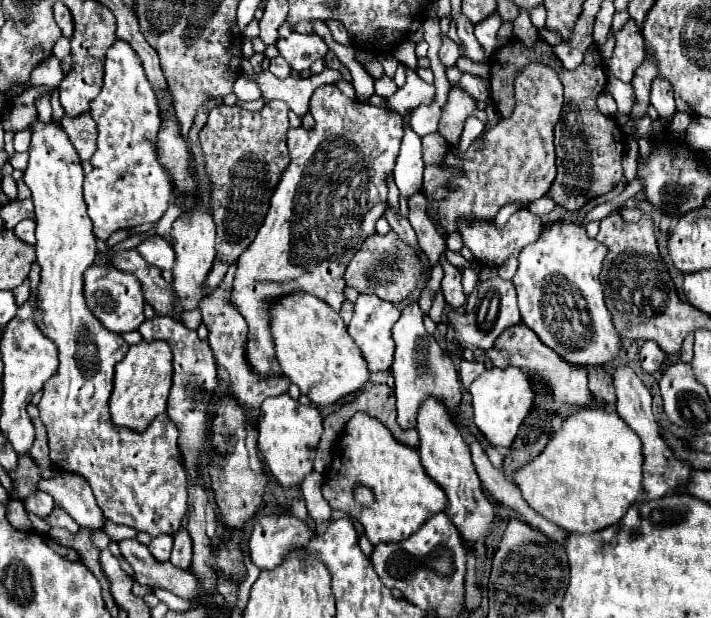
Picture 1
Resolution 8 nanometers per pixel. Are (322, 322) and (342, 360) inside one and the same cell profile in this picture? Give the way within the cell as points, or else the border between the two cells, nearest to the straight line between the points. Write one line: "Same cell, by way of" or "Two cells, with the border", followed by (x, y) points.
Same cell, by way of (337, 358)

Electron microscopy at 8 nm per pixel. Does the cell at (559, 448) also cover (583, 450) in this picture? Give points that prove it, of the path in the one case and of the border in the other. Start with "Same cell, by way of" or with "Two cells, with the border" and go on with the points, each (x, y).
Same cell, by way of (571, 454)

